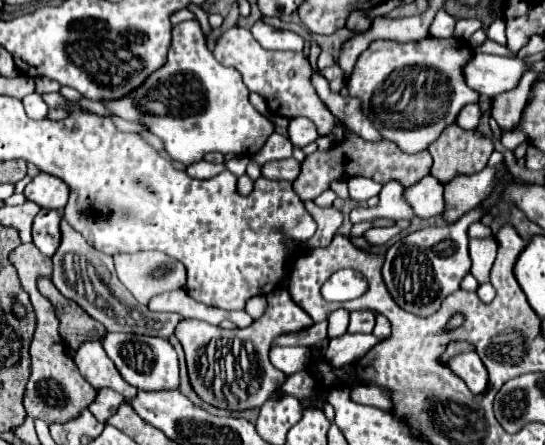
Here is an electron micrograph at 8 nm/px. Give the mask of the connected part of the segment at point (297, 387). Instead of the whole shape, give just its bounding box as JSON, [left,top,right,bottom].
[280,370,316,400]

